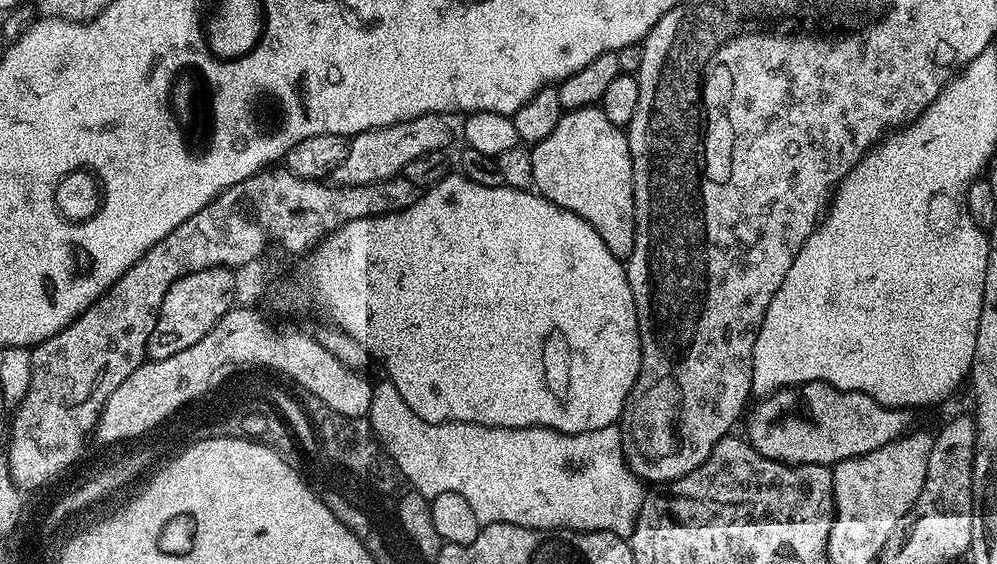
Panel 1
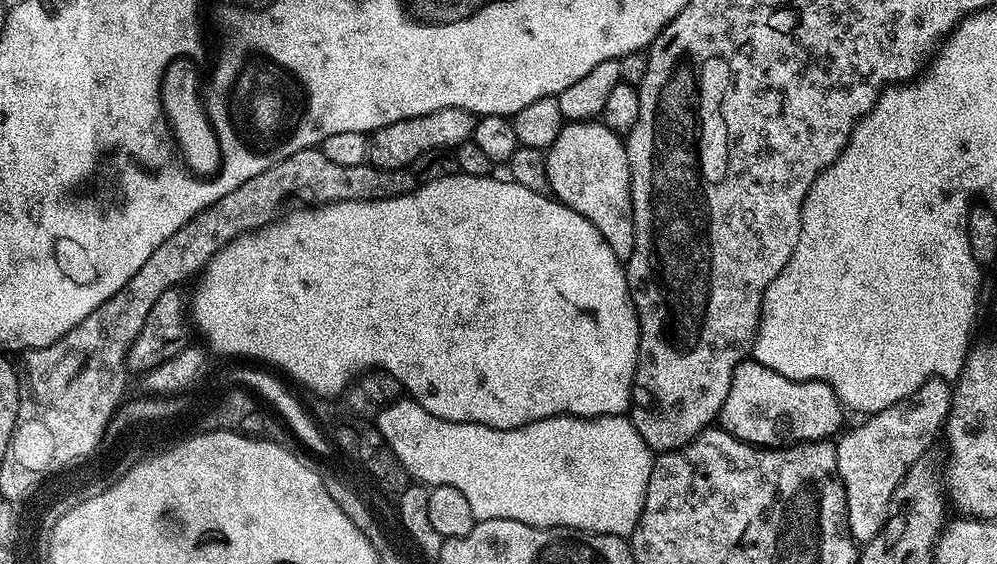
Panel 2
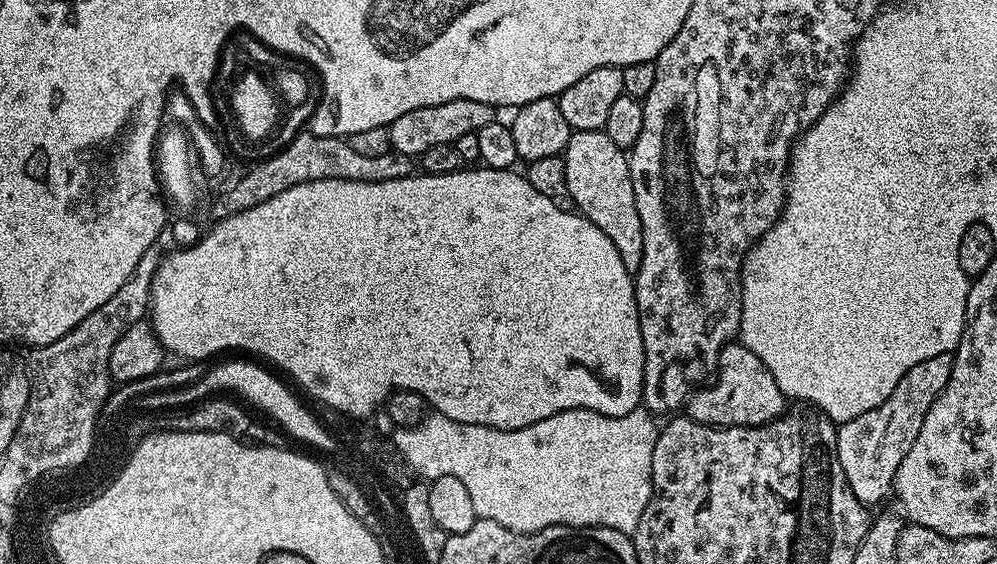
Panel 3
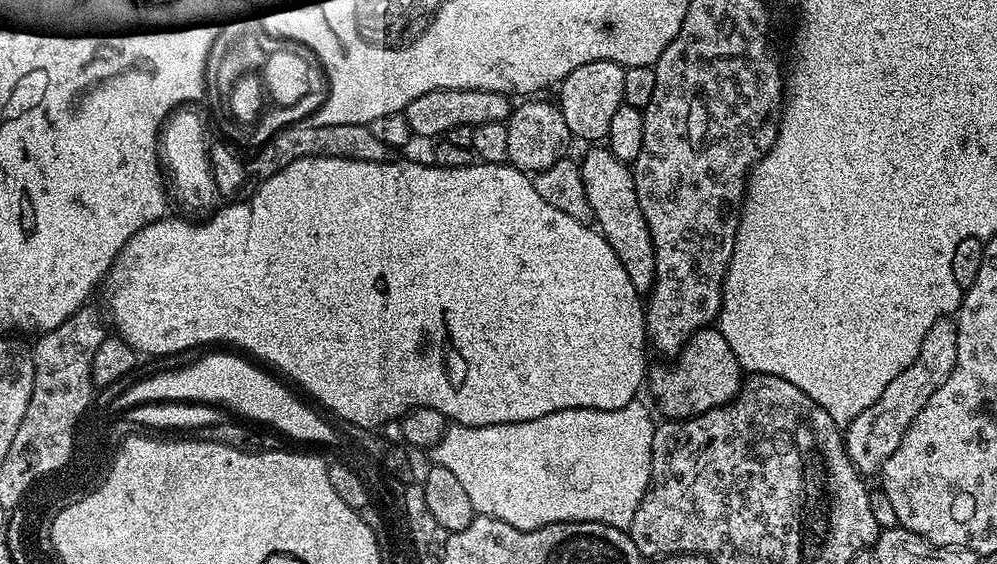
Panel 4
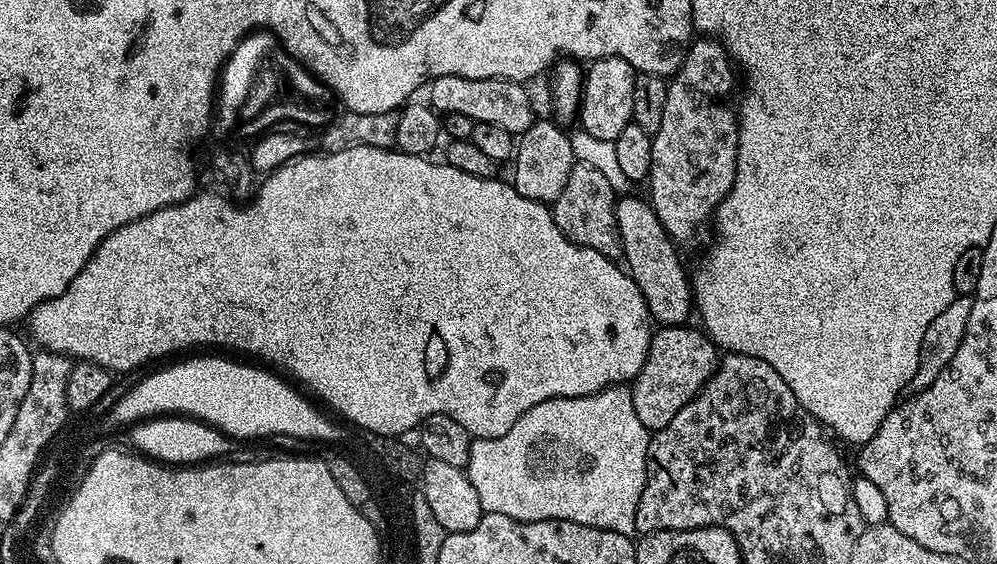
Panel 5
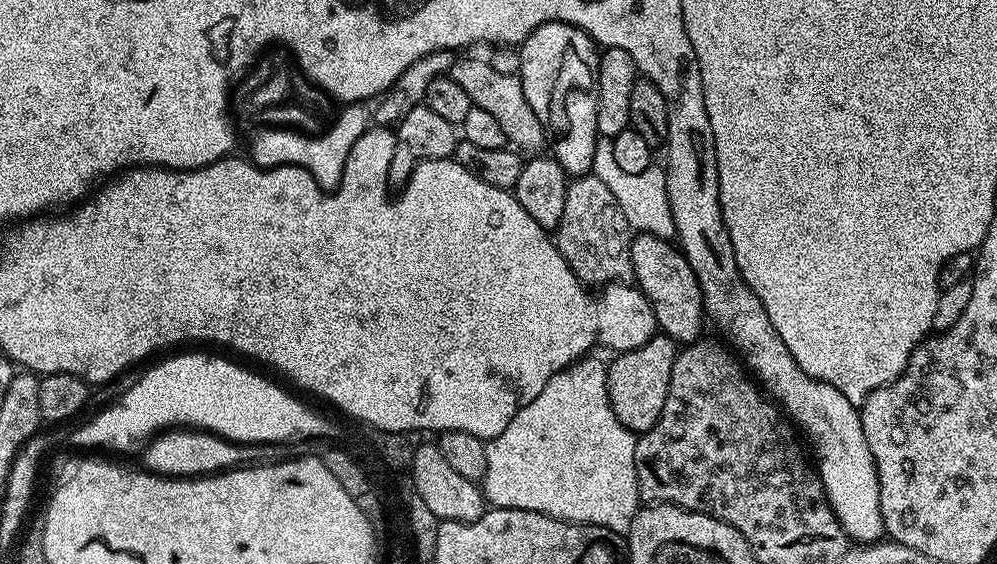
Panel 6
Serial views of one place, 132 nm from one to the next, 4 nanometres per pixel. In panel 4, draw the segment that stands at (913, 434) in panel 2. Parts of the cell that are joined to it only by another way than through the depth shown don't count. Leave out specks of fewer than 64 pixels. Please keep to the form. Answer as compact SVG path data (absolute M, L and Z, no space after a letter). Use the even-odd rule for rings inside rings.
M945 318L934 322L930 330L926 332L926 338L922 338L922 350L918 350L918 358L882 390L882 398L874 402L874 406L869 406L858 414L846 425L843 433L844 449L848 451L853 466L857 472L865 478L875 477L879 473L881 466L898 450L898 442L910 430L910 422L922 414L922 406L930 402L934 390L950 378L950 370L954 370L954 362L958 362L958 338L956 337L956 321L952 318Z

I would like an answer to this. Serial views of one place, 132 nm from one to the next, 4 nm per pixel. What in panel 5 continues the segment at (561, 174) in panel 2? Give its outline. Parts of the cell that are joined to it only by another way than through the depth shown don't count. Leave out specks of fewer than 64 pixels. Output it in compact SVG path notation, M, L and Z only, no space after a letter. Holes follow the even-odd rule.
M621 195L616 201L623 267L638 286L648 307L648 315L657 325L683 325L687 321L684 319L694 312L694 293L689 273L684 273L684 264L676 253L677 245L662 222L658 222L651 203L630 195Z

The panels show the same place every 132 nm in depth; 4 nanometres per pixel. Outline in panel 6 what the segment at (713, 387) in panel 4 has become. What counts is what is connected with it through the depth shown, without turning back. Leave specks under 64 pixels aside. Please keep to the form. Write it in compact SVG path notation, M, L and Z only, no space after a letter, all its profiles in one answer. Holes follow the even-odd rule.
M657 334L645 344L629 352L621 352L613 364L607 365L608 393L614 414L622 426L637 434L649 432L659 421L670 390L672 367L678 355L678 345L668 336Z

